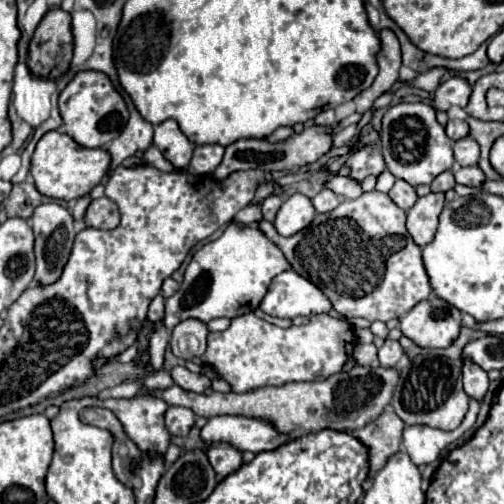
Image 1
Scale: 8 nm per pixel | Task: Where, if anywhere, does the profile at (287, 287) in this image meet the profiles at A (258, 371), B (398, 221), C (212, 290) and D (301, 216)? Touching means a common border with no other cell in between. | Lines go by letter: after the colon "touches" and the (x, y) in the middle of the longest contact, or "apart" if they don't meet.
A: touches (317, 313)
B: touches (315, 284)
C: touches (270, 284)
D: apart

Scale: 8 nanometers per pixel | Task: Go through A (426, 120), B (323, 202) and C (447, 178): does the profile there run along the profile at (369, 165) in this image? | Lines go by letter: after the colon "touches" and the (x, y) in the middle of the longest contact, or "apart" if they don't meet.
A: touches (382, 155)
B: apart
C: apart

